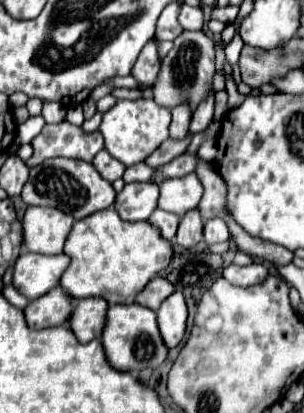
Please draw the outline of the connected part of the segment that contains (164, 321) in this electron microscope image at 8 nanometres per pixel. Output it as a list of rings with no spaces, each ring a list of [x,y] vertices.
[[[174,292],[162,306],[158,308],[158,330],[162,334],[162,340],[168,348],[174,348],[182,342],[184,330],[186,330],[186,302],[180,292]]]

